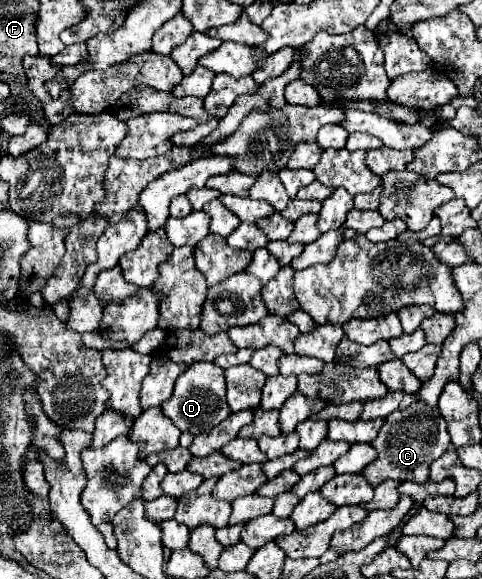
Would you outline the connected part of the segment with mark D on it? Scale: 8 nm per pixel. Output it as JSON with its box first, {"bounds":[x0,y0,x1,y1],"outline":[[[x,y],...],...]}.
{"bounds":[162,362,232,436],"outline":[[[196,362],[188,366],[188,370],[178,376],[172,398],[162,404],[162,412],[174,422],[174,426],[178,426],[182,432],[192,432],[194,436],[218,426],[222,420],[226,420],[232,414],[226,402],[224,370],[212,362]]]}

